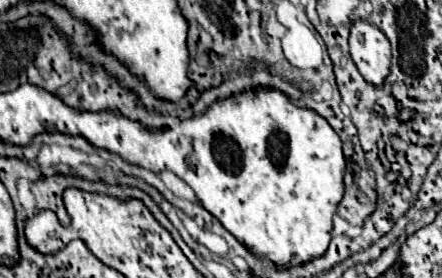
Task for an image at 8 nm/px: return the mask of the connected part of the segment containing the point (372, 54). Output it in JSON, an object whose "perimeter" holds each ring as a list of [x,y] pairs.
{"perimeter":[[[355,21],[349,35],[349,51],[359,73],[373,85],[389,75],[391,45],[385,33],[371,21]]]}

